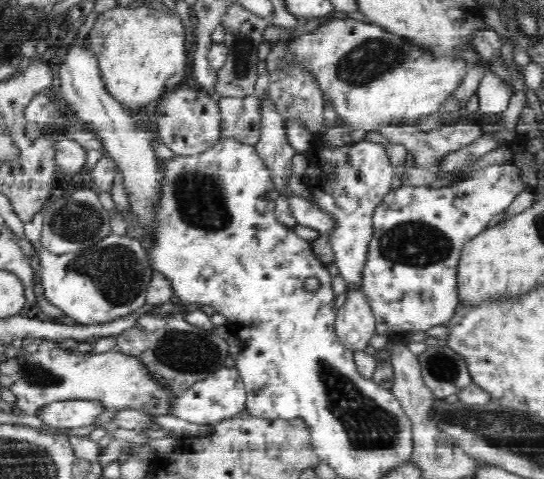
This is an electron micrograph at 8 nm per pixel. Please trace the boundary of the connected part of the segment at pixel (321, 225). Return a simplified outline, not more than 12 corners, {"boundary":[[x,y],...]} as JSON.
{"boundary":[[292,193],[285,199],[299,225],[322,235],[331,219],[311,201]]}

